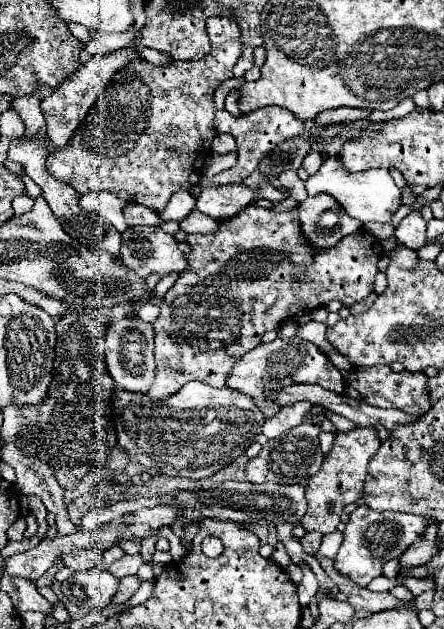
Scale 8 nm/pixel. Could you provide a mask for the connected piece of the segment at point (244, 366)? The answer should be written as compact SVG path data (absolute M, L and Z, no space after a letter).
M297 335L289 337L289 339L277 337L271 343L261 343L255 349L251 349L231 371L231 377L227 379L227 387L247 393L249 397L255 397L255 401L259 401L259 407L263 409L263 413L267 413L267 417L271 417L271 401L267 401L259 393L259 389L263 389L263 385L267 385L267 389L277 387L277 385L289 385L291 379L293 379L293 383L315 383L315 385L321 385L335 393L343 393L343 389L345 389L343 375L329 361L329 357L317 345L313 345L311 341L305 341Z

